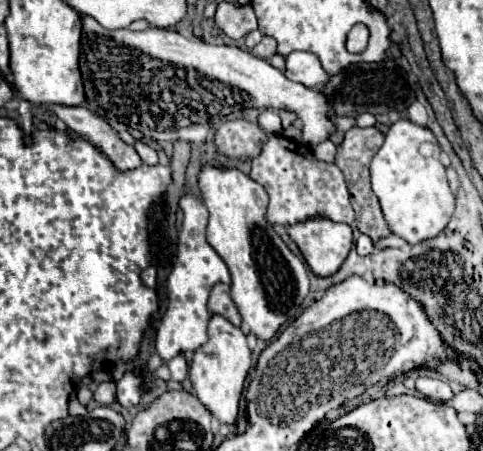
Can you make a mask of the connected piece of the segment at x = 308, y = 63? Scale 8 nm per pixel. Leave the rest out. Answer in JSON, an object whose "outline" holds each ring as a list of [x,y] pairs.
{"outline":[[[294,51],[286,57],[286,69],[284,75],[290,81],[302,83],[304,87],[320,87],[328,81],[328,73],[322,69],[318,57],[314,53],[306,51]]]}

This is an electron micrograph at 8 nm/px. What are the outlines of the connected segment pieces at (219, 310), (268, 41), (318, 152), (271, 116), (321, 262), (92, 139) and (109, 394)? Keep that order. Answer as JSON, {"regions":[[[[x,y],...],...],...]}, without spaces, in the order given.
{"regions":[[[[228,283],[214,285],[214,289],[210,291],[210,299],[208,299],[208,311],[212,315],[222,315],[234,327],[240,327],[240,315],[238,315],[234,301],[230,299],[230,285]]],[[[262,37],[262,41],[252,49],[252,53],[256,57],[262,57],[262,59],[274,55],[276,53],[276,41],[274,41],[274,37]]],[[[326,139],[326,141],[322,141],[318,147],[314,147],[312,153],[314,153],[314,157],[318,157],[320,161],[332,161],[334,155],[336,155],[336,145],[334,145],[330,139]]],[[[262,111],[258,115],[258,125],[264,127],[268,133],[274,135],[282,135],[282,125],[280,125],[280,117],[276,111]]],[[[310,217],[310,221],[300,221],[298,225],[286,225],[286,231],[290,239],[298,245],[312,273],[318,277],[334,275],[348,257],[348,251],[352,247],[352,227],[346,223],[334,223],[326,217]]],[[[52,107],[58,119],[62,119],[68,129],[78,133],[84,141],[98,147],[118,171],[130,171],[142,165],[142,159],[138,157],[136,149],[132,145],[126,145],[118,133],[98,115],[90,113],[86,107]]],[[[108,381],[108,383],[100,383],[94,389],[94,401],[98,401],[100,405],[110,405],[116,401],[116,383]]]]}

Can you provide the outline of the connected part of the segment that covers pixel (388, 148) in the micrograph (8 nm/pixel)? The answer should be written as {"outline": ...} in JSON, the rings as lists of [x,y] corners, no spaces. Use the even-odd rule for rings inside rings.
{"outline":[[[408,119],[396,121],[388,129],[384,145],[378,149],[378,153],[374,155],[374,159],[370,163],[370,177],[372,177],[372,191],[376,193],[384,219],[394,235],[398,235],[404,241],[414,245],[414,243],[434,239],[444,231],[444,227],[448,225],[448,221],[454,213],[456,199],[454,199],[454,193],[450,191],[450,185],[446,179],[446,169],[440,163],[440,145],[430,129],[418,127],[416,123],[412,123]]]}

